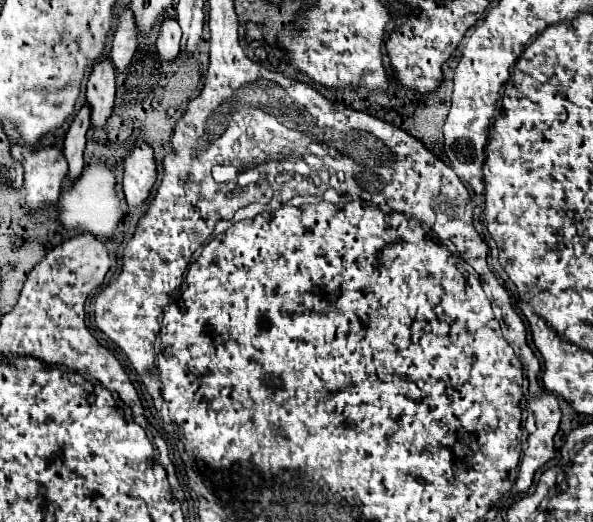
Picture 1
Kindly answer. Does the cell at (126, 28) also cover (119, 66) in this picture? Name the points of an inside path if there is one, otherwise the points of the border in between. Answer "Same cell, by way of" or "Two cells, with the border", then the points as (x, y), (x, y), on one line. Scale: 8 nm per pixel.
Same cell, by way of (123, 47)

